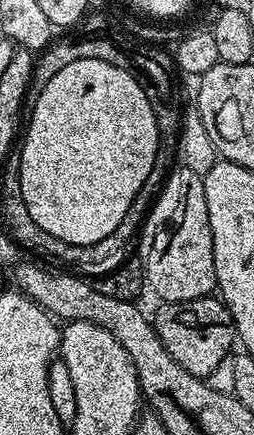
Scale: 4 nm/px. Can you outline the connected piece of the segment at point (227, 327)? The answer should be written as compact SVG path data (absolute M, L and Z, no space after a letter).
M211 295L191 301L172 301L161 307L163 309L158 314L153 314L152 320L155 331L160 335L160 343L164 343L168 355L172 355L172 359L176 359L176 363L180 363L180 367L184 367L184 371L203 379L213 378L220 363L224 363L224 359L231 356L232 350L235 348L233 345L236 345L234 320L228 306L217 296Z

